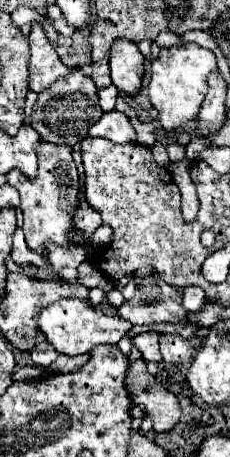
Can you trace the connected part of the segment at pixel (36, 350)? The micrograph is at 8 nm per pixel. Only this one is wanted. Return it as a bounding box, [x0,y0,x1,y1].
[30,342,58,368]

